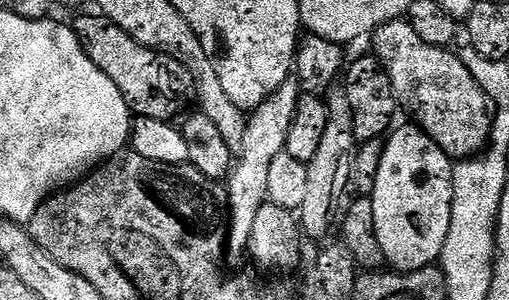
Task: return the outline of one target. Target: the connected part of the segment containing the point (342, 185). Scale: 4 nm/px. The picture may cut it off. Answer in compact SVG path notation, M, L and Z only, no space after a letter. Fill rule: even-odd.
M332 90L326 93L327 113L329 122L325 122L325 138L321 138L321 147L317 154L308 162L307 173L309 174L305 202L297 209L301 228L315 240L326 241L331 232L331 219L335 216L335 203L353 180L355 171L355 153L357 141L353 130L353 108L349 106L349 98L346 91Z

